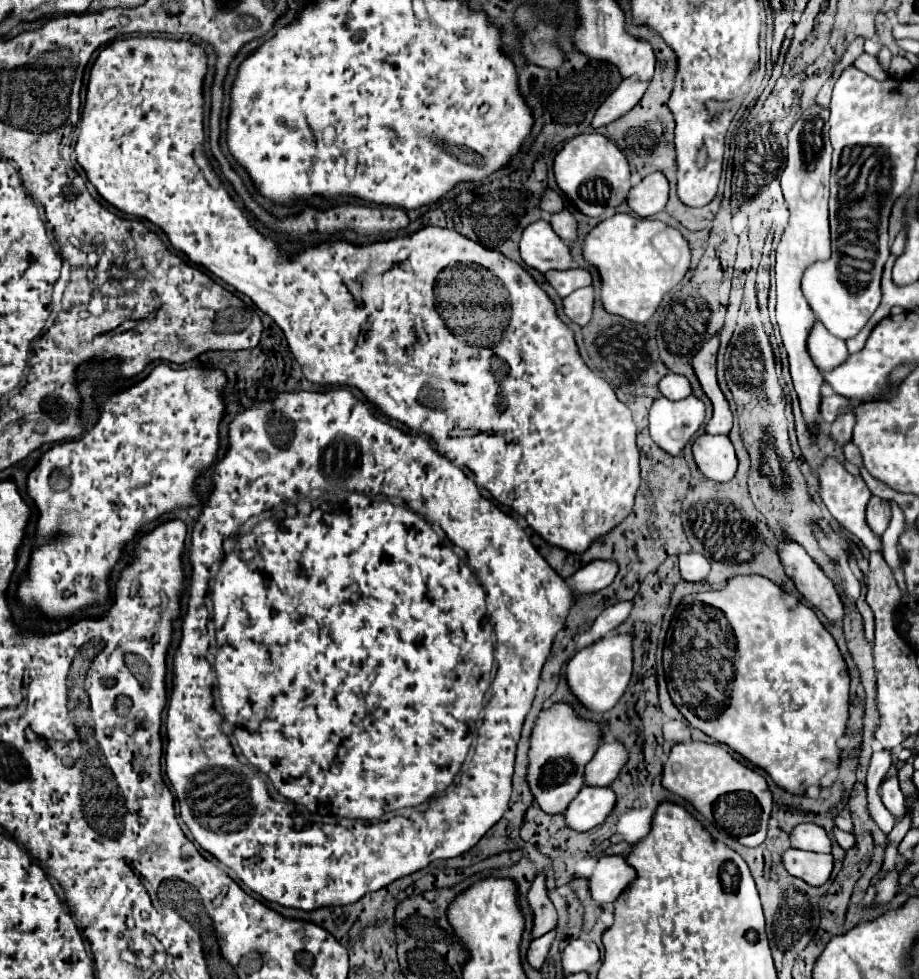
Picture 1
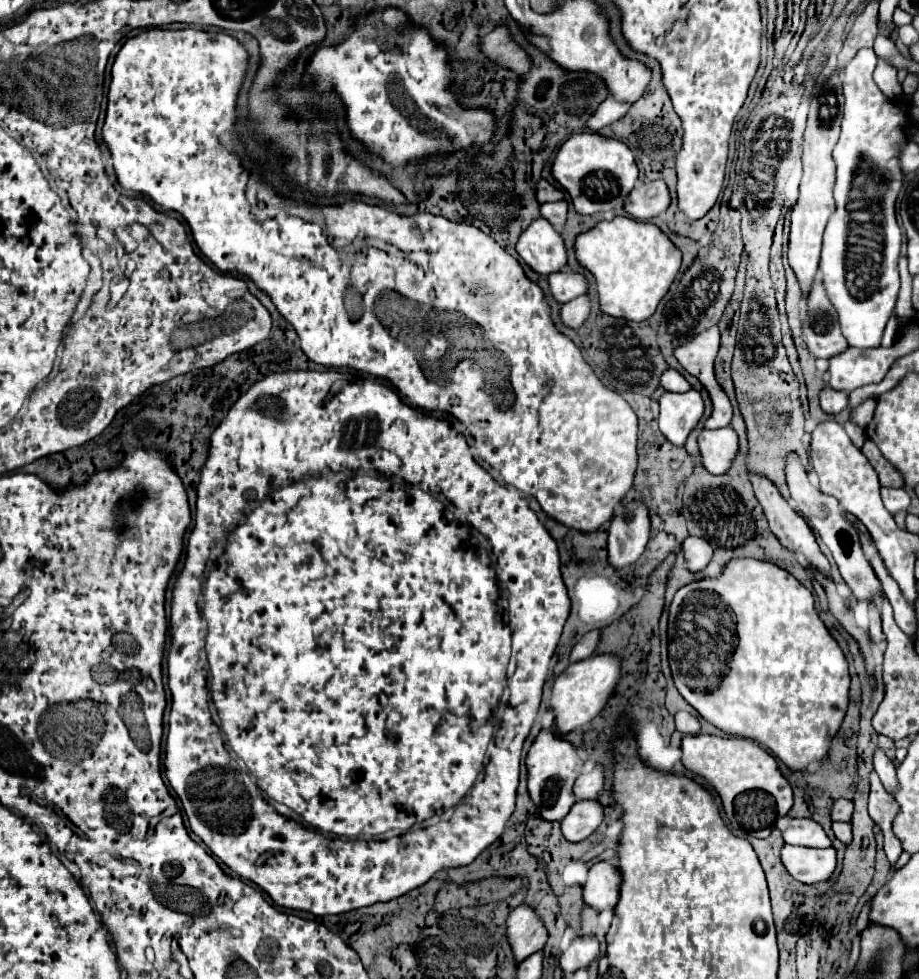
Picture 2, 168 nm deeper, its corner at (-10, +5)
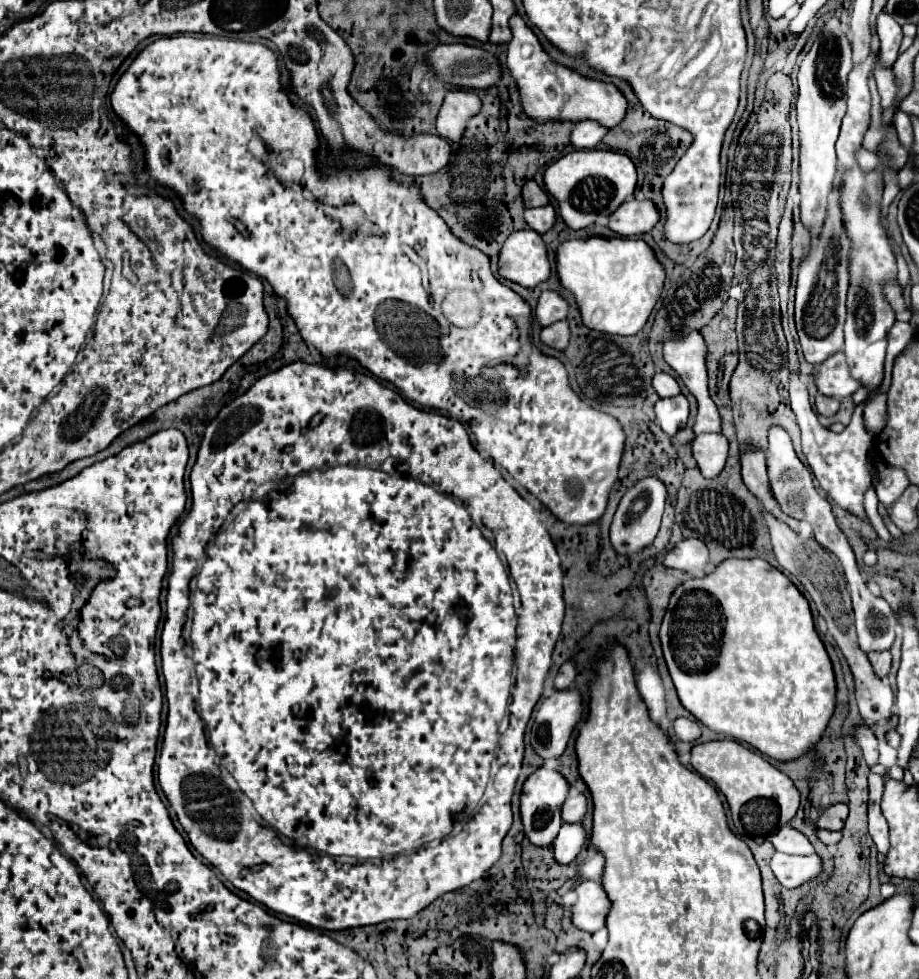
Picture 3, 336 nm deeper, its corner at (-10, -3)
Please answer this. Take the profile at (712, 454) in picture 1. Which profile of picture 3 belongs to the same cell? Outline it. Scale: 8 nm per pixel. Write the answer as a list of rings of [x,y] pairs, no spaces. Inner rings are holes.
[[[704,433],[692,441],[692,453],[704,477],[714,479],[724,469],[728,457],[728,439],[722,433]]]

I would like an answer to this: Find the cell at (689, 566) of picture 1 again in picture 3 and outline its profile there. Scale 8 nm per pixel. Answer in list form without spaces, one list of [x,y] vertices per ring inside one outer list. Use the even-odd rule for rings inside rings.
[[[682,539],[664,559],[666,567],[682,569],[688,573],[704,571],[708,565],[708,547],[700,539]]]

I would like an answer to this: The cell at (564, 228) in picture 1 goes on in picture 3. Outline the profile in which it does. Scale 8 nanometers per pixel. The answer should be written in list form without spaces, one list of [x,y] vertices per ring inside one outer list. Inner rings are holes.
[[[552,205],[538,207],[538,209],[526,209],[524,217],[526,217],[526,223],[530,229],[534,229],[538,233],[546,233],[556,223],[556,209]]]

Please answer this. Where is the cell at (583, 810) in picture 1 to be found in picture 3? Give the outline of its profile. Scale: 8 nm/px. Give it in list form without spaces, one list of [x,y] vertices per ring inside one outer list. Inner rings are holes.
[[[564,823],[558,837],[554,839],[554,857],[558,863],[570,863],[576,859],[586,843],[586,829],[582,823]]]

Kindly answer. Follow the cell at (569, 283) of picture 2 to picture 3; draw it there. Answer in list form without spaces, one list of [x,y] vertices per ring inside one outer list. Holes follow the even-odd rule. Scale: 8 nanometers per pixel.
[[[542,291],[540,299],[538,299],[538,307],[536,307],[536,319],[542,327],[546,325],[552,325],[560,319],[566,319],[568,315],[568,301],[566,297],[562,297],[560,293],[556,291]]]

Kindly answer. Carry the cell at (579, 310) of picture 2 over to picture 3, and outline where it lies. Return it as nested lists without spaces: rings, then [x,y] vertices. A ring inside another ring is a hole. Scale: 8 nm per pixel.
[[[562,319],[562,321],[556,321],[548,327],[542,329],[540,333],[540,339],[556,349],[566,349],[568,347],[568,341],[570,341],[570,325],[568,325],[568,319]]]

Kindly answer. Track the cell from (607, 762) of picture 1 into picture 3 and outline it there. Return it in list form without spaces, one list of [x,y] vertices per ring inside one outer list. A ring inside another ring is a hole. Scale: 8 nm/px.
[[[576,793],[572,797],[568,797],[564,801],[564,807],[562,807],[562,821],[564,823],[578,823],[584,819],[586,815],[586,795],[584,793]]]

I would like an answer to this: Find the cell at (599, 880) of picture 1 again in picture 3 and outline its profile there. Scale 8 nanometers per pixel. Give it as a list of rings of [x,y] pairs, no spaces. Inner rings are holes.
[[[582,881],[576,887],[578,901],[574,903],[572,911],[572,923],[588,933],[596,933],[606,925],[610,899],[604,893],[602,881]]]

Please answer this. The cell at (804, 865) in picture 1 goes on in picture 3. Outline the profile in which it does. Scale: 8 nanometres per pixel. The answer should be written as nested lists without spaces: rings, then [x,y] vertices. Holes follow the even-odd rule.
[[[774,853],[770,867],[772,867],[776,879],[788,889],[796,889],[796,887],[820,877],[822,869],[824,869],[822,859],[816,853],[808,855],[808,857]]]

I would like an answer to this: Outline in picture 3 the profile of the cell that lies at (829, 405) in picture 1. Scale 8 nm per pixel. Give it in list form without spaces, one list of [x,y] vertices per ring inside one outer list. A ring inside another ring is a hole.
[[[818,395],[818,397],[816,397],[816,409],[818,409],[820,415],[824,415],[824,417],[832,417],[832,415],[840,409],[840,403],[838,403],[836,399],[832,399],[832,397]]]

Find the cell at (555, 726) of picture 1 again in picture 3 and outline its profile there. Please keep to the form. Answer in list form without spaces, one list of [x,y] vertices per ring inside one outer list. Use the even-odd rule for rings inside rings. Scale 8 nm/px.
[[[540,767],[526,779],[526,783],[522,787],[522,797],[520,797],[520,813],[522,813],[524,833],[534,845],[544,847],[544,845],[550,845],[556,839],[560,825],[562,825],[560,809],[562,809],[562,803],[568,795],[568,789],[570,789],[570,783],[556,769]]]

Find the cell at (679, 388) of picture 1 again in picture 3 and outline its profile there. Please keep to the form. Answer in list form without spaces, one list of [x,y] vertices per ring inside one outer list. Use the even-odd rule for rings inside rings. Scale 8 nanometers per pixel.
[[[656,373],[652,385],[654,385],[654,389],[656,389],[656,393],[658,393],[660,397],[680,395],[680,385],[678,385],[678,381],[676,381],[672,375],[668,375],[668,373]]]

